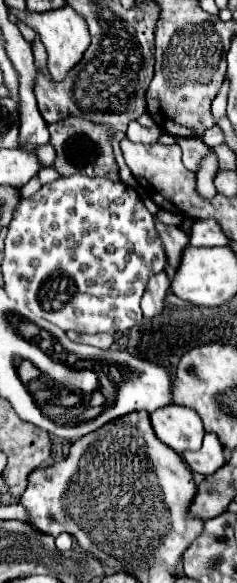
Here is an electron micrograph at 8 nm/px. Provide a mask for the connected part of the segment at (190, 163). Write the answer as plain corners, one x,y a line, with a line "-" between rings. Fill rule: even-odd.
177,138
177,144
183,150
183,164
189,170
197,170
201,158
209,152
209,146
203,146
197,138

